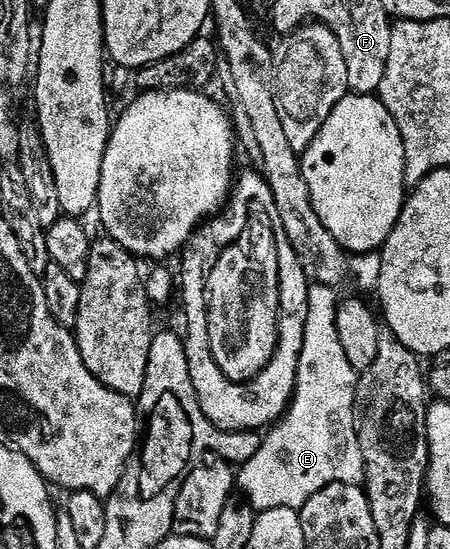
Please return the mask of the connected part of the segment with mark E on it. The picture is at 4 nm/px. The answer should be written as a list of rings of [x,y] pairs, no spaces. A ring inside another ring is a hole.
[[[321,283],[311,284],[310,313],[306,317],[306,341],[302,341],[302,353],[298,361],[296,391],[292,395],[292,401],[288,404],[284,418],[261,438],[258,453],[254,453],[254,457],[250,457],[250,461],[246,461],[239,468],[239,490],[244,490],[243,498],[256,513],[274,509],[299,511],[306,505],[306,501],[310,501],[310,497],[314,497],[314,493],[330,485],[335,483],[360,485],[364,482],[362,449],[356,440],[354,425],[357,376],[353,372],[350,361],[346,361],[342,343],[338,341],[336,295],[338,291],[335,287],[327,287]]]

